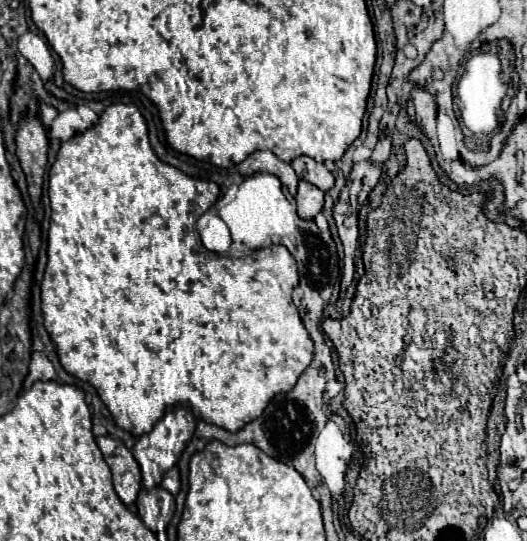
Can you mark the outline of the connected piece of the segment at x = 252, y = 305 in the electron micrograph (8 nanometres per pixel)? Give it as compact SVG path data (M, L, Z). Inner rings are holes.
M111 104L93 128L61 144L57 160L49 170L51 228L47 236L47 268L41 282L41 312L45 320L45 330L57 346L57 354L63 368L71 376L95 386L99 398L111 412L115 424L137 438L151 432L151 428L165 416L165 410L173 406L183 406L191 410L197 420L215 424L219 428L225 428L227 432L237 432L251 420L259 418L271 402L271 398L275 398L281 392L291 392L303 370L313 360L313 340L299 316L297 306L291 300L293 288L299 284L295 258L281 244L259 248L245 258L231 258L227 254L207 250L199 238L197 220L213 208L217 198L219 186L215 182L191 178L179 172L177 168L163 164L155 156L147 138L147 124L133 104Z

